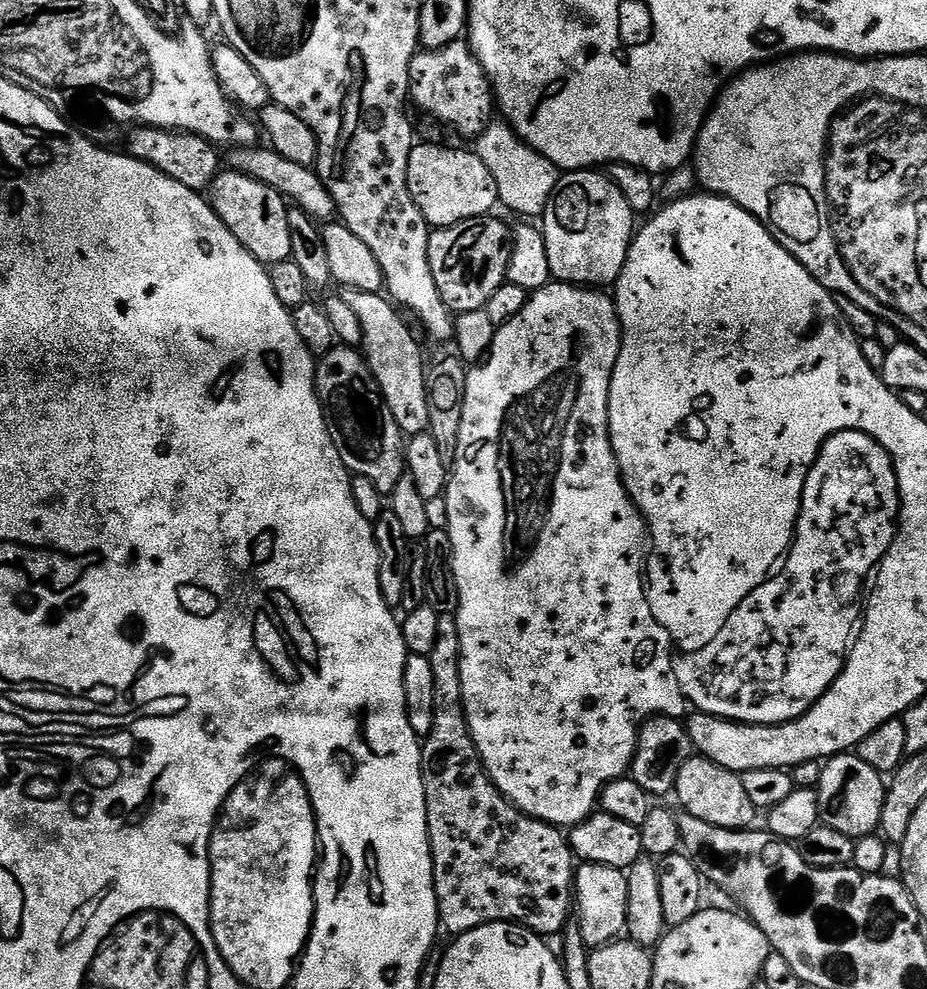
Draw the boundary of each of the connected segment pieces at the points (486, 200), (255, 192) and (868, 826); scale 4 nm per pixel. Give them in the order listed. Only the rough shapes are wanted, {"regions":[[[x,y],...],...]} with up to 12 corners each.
{"regions":[[[413,143],[408,189],[433,229],[500,198],[475,151]],[[244,172],[206,196],[261,264],[291,260],[289,205]],[[857,754],[829,756],[820,824],[854,842],[879,829],[885,777]]]}

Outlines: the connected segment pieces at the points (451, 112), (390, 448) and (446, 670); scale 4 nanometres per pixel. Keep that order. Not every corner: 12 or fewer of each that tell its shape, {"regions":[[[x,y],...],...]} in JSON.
{"regions":[[[463,39],[417,51],[411,103],[460,136],[494,120],[488,78]],[[355,347],[319,357],[316,393],[352,476],[391,494],[406,437]],[[460,639],[427,656],[422,774],[440,923],[547,938],[574,857],[488,777],[464,716]]]}

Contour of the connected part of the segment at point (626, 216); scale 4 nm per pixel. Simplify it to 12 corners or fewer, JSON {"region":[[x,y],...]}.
{"region":[[603,171],[564,172],[542,217],[549,273],[615,285],[636,220]]}

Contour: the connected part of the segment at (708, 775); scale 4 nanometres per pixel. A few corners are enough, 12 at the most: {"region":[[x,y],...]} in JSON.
{"region":[[699,754],[678,770],[679,807],[748,830],[758,809],[740,773]]}

